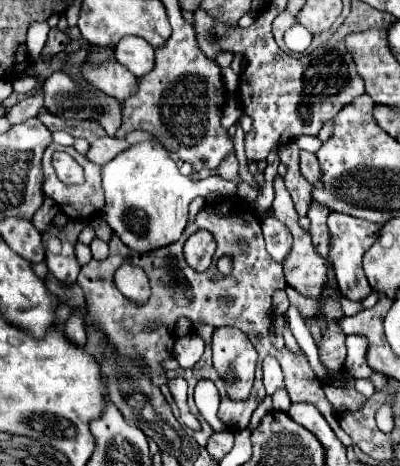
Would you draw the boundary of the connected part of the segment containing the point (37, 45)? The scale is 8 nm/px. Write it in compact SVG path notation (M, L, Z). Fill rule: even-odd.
M47 23L31 25L31 29L27 31L27 43L25 43L29 59L39 59L39 53L43 49L43 45L47 43L47 33L49 33L49 25Z

